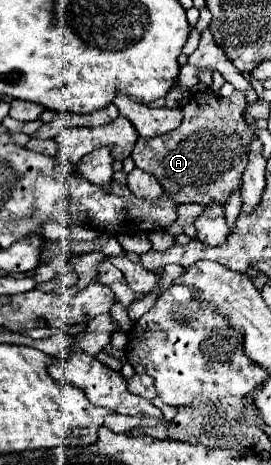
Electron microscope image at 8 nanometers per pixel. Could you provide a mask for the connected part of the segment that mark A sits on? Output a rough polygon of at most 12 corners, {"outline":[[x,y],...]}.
{"outline":[[192,95],[134,165],[174,203],[226,203],[254,139],[246,97]]}

